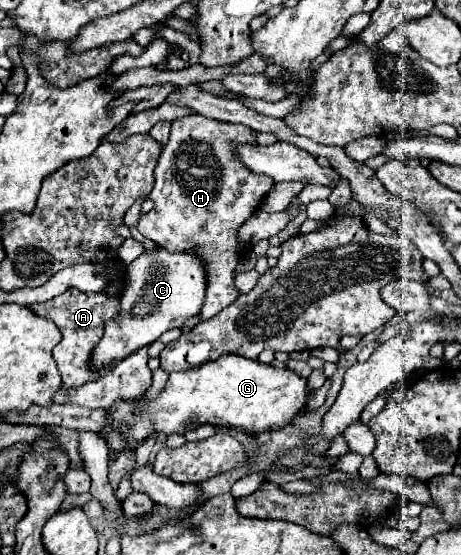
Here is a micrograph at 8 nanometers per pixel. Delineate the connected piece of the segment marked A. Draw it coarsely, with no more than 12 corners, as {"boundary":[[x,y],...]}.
{"boundary":[[70,288],[34,314],[62,332],[54,360],[66,388],[96,380],[88,362],[120,304]]}

